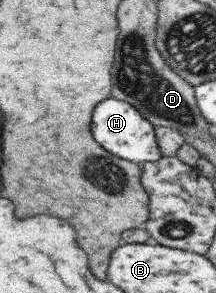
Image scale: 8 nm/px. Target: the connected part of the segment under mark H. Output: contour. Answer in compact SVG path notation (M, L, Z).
M118 99L103 101L97 107L97 113L93 115L93 135L111 153L138 164L159 161L165 156L156 137L156 126L128 101Z

